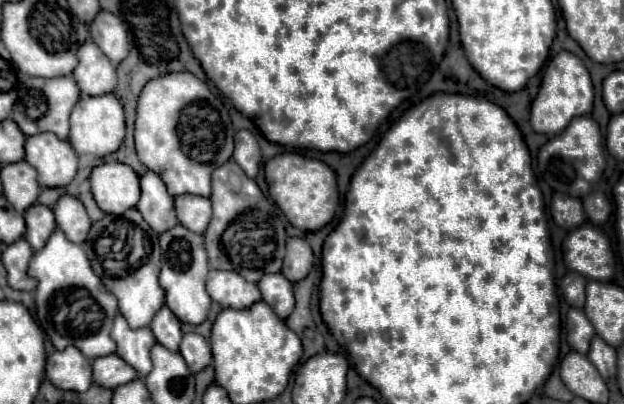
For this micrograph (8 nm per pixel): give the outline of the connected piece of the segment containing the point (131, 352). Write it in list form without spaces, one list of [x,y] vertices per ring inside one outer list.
[[[116,315],[112,327],[112,339],[118,345],[116,355],[122,357],[128,365],[132,365],[140,375],[146,377],[152,369],[150,347],[156,343],[150,327],[130,329],[126,319],[122,315]]]

